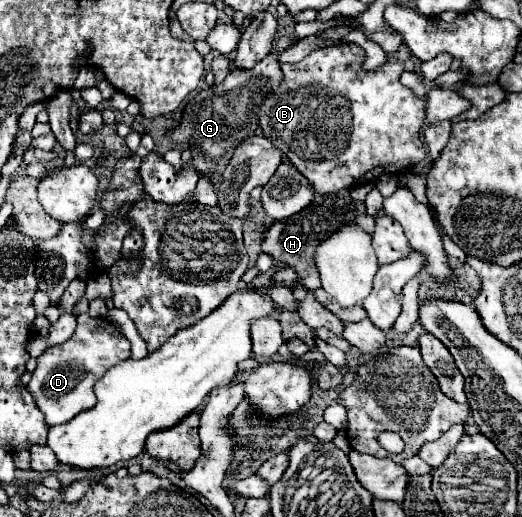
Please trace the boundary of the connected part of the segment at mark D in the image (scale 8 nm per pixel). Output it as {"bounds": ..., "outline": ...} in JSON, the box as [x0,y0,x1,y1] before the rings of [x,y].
{"bounds":[26,314,130,426],"outline":[[[80,314],[76,320],[78,320],[78,326],[72,338],[60,346],[48,348],[36,360],[38,366],[32,372],[30,382],[26,384],[38,408],[44,412],[48,426],[64,424],[72,420],[76,414],[90,410],[96,404],[92,386],[104,376],[108,368],[130,358],[130,342],[108,318],[92,318],[88,314]]]}

